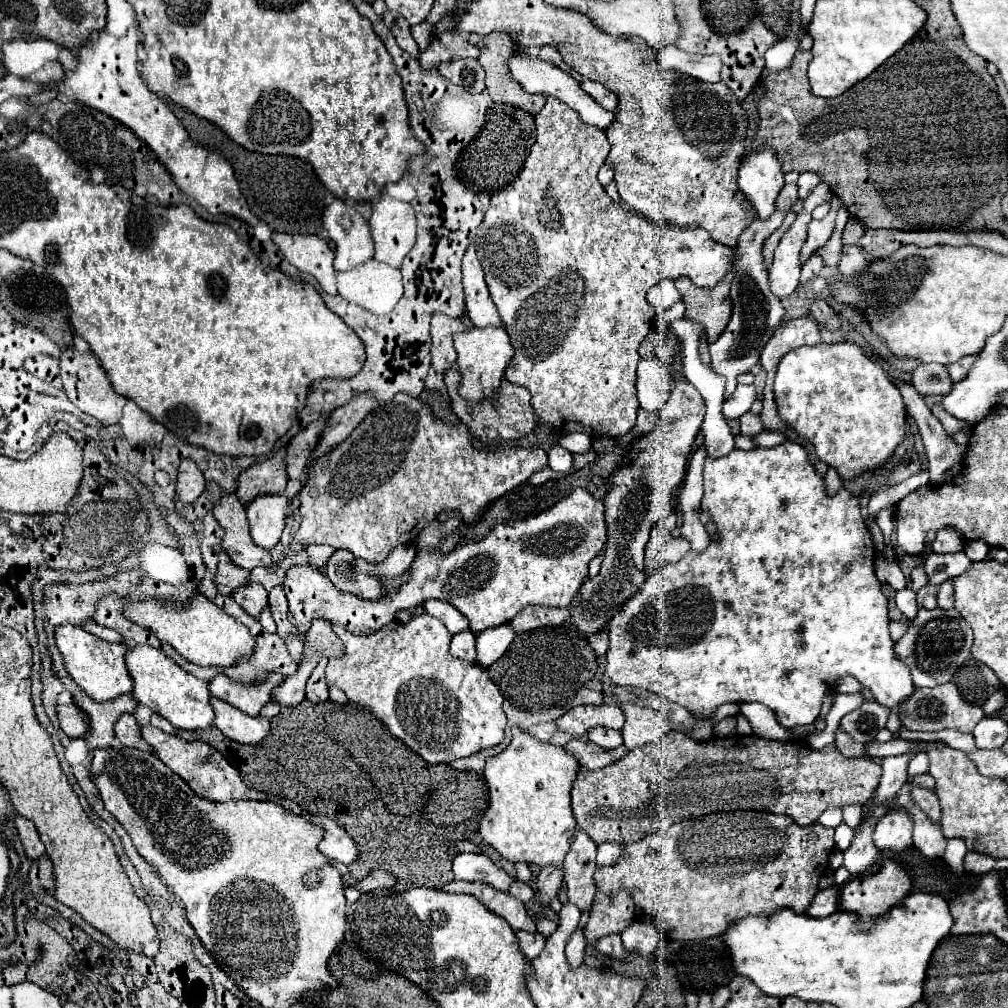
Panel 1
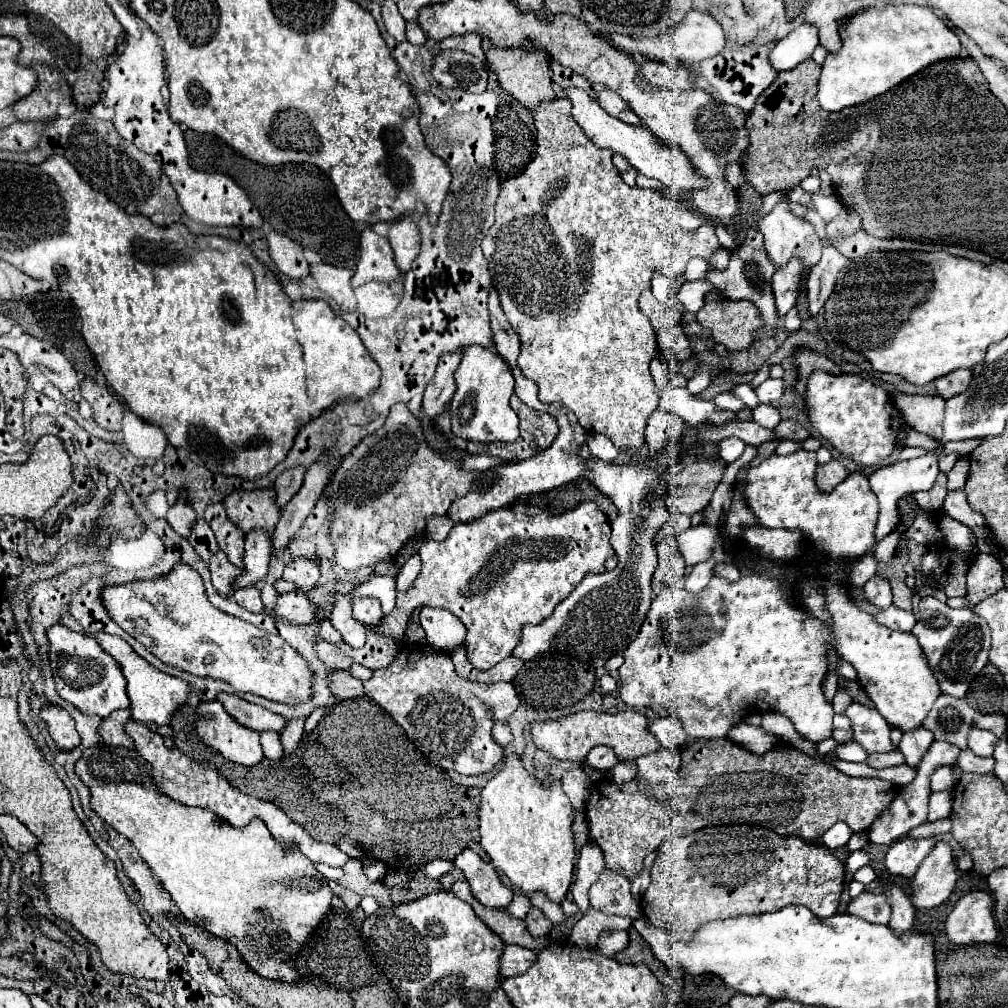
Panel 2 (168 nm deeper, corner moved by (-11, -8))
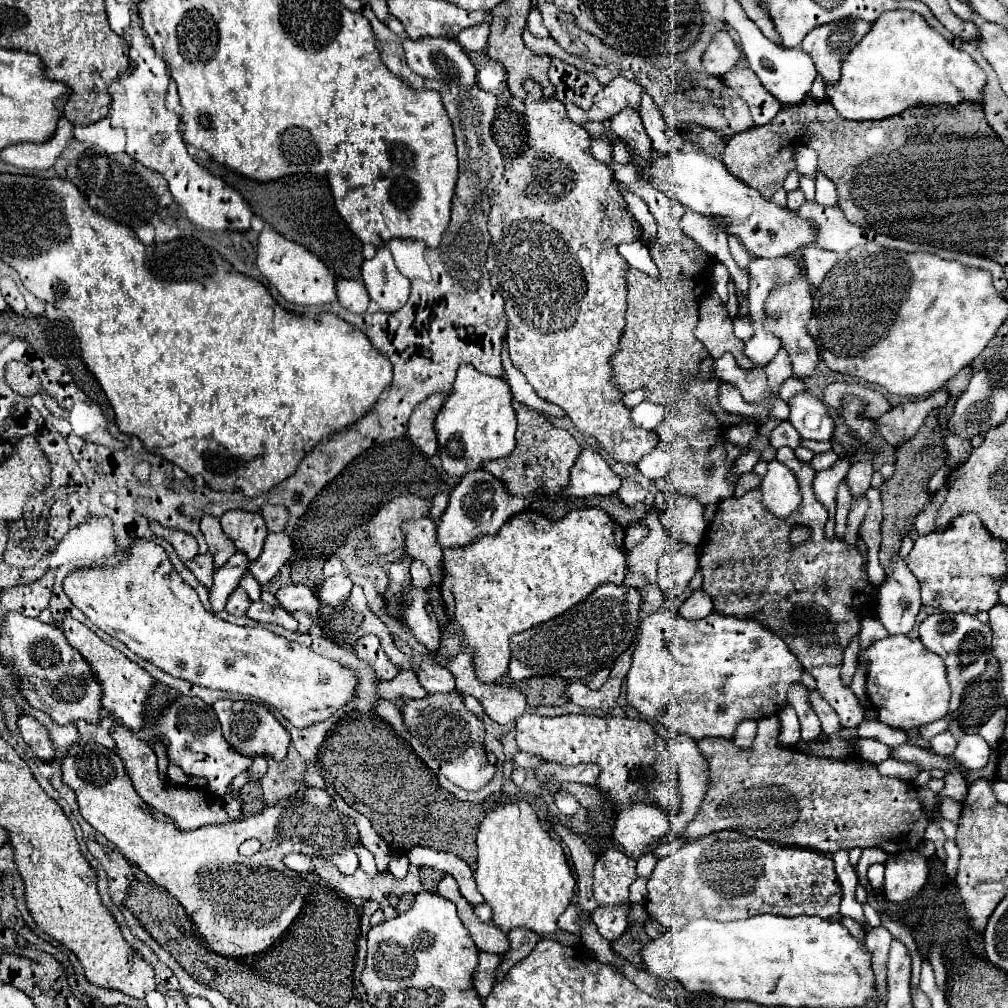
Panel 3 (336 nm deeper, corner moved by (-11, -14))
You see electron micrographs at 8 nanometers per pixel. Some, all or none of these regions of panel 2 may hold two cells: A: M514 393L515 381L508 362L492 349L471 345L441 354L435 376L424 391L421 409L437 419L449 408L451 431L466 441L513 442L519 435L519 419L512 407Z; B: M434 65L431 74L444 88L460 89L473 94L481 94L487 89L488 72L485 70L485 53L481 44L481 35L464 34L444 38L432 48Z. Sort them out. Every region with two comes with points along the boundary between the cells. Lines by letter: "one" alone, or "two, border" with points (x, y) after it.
A: two, border (463, 349), (458, 367), (453, 375), (455, 389), (448, 407)
B: two, border (436, 47), (442, 50), (463, 50), (484, 61)

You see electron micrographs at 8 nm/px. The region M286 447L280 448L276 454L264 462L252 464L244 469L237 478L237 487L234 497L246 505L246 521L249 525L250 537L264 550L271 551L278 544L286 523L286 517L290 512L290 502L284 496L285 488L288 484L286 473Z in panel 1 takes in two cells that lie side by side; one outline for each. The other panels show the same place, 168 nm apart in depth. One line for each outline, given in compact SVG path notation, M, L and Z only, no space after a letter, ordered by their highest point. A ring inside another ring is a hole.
M282 447L264 462L244 469L237 478L234 497L238 498L242 505L248 505L256 501L257 497L283 495L288 484L285 458L286 447Z
M264 495L246 505L246 521L253 542L264 550L273 550L290 510L290 502L284 495Z

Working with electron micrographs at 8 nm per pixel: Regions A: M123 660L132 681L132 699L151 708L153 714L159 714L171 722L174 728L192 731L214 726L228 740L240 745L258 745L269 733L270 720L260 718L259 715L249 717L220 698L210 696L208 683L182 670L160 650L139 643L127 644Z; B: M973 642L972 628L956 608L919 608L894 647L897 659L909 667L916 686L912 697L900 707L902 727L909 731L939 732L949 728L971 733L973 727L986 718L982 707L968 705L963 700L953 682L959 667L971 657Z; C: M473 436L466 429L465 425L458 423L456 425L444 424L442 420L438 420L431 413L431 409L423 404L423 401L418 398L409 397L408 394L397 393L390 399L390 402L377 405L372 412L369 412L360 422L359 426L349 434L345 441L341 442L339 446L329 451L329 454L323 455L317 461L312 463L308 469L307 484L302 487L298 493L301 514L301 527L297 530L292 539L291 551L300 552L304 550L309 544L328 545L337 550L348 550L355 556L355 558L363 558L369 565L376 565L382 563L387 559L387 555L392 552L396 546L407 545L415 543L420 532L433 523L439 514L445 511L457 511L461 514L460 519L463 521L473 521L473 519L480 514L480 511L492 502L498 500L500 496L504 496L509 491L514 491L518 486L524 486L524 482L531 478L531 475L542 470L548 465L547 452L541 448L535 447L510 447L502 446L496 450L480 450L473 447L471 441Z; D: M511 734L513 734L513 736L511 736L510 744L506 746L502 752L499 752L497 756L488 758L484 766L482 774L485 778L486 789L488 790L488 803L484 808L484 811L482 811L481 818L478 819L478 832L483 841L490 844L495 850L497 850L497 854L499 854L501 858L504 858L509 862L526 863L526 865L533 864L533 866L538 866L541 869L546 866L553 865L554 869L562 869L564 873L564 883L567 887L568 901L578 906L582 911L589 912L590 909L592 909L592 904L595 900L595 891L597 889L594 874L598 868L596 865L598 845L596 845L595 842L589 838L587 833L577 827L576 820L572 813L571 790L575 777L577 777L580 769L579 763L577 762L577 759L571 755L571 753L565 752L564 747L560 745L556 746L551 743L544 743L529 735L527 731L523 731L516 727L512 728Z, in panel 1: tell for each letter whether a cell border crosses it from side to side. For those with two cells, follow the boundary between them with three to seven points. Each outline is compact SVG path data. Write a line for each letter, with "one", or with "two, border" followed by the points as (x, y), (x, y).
A: two, border (210, 696), (208, 701), (212, 708), (213, 725)
B: two, border (952, 681), (949, 680), (933, 687), (916, 687)
C: one
D: two, border (576, 826), (569, 847), (562, 868)

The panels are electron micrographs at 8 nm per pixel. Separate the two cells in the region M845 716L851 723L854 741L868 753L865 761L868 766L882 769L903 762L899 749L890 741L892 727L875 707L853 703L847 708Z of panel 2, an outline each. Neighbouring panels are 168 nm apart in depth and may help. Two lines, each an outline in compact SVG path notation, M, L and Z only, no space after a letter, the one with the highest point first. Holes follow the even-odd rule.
M853 703L845 716L851 723L854 741L867 753L887 753L895 749L890 741L893 729L875 707Z
M895 748L887 753L868 753L868 757L865 762L868 766L871 766L874 769L882 769L898 766L901 762L903 762L903 760L899 749Z

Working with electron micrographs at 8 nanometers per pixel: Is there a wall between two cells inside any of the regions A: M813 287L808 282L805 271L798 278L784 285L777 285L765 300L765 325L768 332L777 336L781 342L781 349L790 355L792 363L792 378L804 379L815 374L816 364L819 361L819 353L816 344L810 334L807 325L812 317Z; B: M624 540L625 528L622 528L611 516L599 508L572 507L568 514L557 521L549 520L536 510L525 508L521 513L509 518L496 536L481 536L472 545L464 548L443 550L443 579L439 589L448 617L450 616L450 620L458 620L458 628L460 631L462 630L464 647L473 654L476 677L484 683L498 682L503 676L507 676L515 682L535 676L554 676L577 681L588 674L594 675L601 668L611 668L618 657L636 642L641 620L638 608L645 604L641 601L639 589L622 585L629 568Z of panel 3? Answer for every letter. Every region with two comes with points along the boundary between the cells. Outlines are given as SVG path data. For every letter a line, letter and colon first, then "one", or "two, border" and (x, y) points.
A: one
B: two, border (621, 585), (603, 583), (556, 617), (515, 632), (508, 640), (510, 650), (506, 675)

